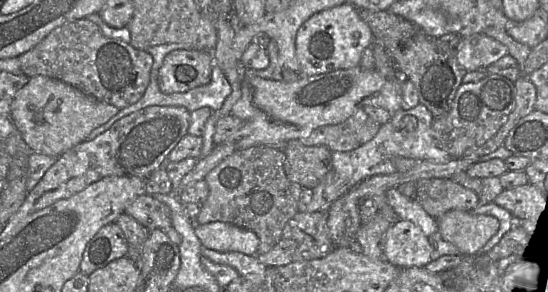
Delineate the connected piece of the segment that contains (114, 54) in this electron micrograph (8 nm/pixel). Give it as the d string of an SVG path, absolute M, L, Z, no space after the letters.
M87 18L65 23L53 29L42 41L17 57L23 74L29 78L43 75L61 80L99 101L114 105L119 110L138 102L150 82L153 57L120 39L105 37L97 24Z

